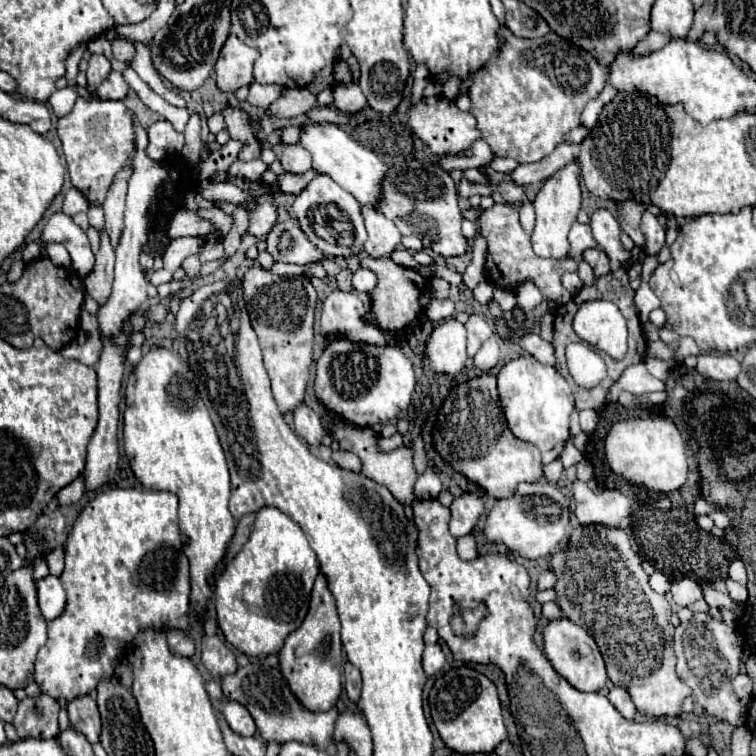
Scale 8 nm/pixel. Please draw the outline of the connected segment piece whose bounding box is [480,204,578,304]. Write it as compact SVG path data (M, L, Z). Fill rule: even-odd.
M494 204L480 216L480 232L488 242L488 254L486 254L486 278L492 286L504 288L504 290L516 290L524 282L532 282L540 288L540 292L554 300L556 304L566 304L572 294L562 286L560 278L568 270L578 270L576 260L550 260L540 258L534 254L530 236L522 230L518 222L518 210L512 204Z

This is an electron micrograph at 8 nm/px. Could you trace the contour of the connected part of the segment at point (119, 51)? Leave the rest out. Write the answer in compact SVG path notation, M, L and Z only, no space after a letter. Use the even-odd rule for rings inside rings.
M114 40L112 42L112 50L114 50L114 56L118 58L118 60L132 60L134 58L134 54L136 54L136 48L134 48L134 44L132 42L128 42L128 40Z

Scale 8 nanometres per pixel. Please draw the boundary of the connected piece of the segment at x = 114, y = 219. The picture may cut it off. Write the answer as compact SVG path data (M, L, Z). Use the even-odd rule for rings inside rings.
M132 164L118 172L114 184L110 186L110 192L106 196L106 202L104 202L104 216L106 216L106 232L110 236L110 244L114 244L114 248L118 246L118 240L120 240L120 234L122 234L122 216L124 216L124 198L126 198L126 184L128 184L128 178L132 174Z

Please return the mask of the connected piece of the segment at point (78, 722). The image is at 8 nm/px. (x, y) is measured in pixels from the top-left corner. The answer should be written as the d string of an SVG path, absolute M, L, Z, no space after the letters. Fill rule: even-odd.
M78 696L68 702L66 710L70 726L78 728L78 732L82 732L90 740L90 744L96 744L100 740L100 714L96 700L92 700L90 696Z

